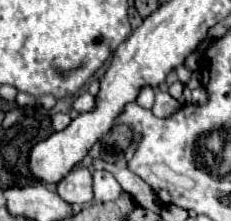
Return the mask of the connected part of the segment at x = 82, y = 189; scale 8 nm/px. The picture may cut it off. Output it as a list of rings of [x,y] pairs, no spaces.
[[[87,167],[71,169],[59,183],[57,193],[71,205],[85,205],[93,201],[93,177]]]

